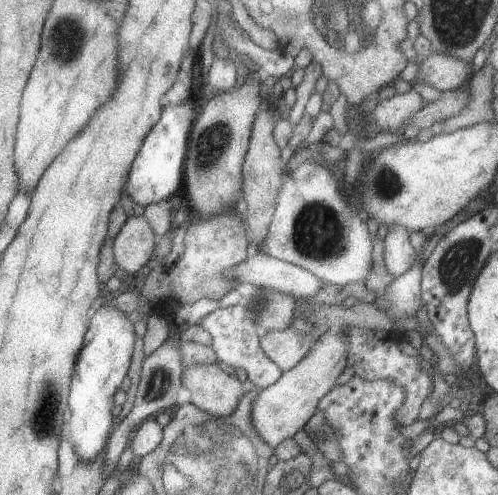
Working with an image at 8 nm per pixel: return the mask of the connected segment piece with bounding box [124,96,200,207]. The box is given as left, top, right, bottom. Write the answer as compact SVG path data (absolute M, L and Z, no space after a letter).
M198 96L186 97L182 102L163 107L161 117L145 138L141 152L133 162L129 182L124 188L135 204L145 207L170 199L182 186L191 130L200 114L199 101L196 98Z

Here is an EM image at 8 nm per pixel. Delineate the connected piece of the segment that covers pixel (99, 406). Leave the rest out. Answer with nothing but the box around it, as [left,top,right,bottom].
[64,298,136,461]

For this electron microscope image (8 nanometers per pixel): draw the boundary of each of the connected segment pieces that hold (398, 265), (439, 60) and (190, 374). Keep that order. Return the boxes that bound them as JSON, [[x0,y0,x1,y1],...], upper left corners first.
[[384,225,417,276],[412,53,475,92],[181,363,245,415]]

